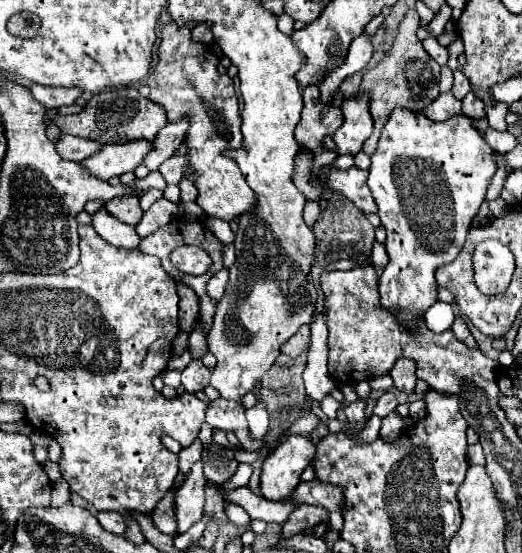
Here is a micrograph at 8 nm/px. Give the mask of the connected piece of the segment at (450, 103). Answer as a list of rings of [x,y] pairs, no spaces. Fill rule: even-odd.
[[[451,92],[439,94],[439,98],[429,106],[425,106],[421,114],[429,120],[447,120],[461,114],[461,102]]]

